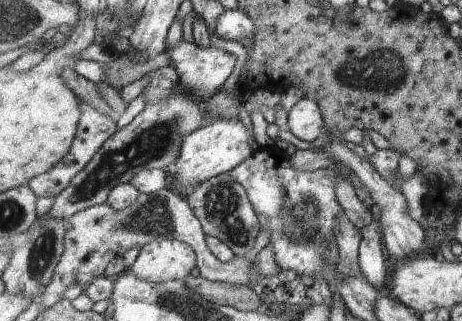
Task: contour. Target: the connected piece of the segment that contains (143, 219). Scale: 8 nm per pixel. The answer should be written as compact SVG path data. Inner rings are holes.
M171 186L156 193L141 193L136 204L126 210L114 210L114 207L110 206L108 202L80 211L66 222L65 251L55 270L52 282L46 288L46 296L52 298L55 305L56 302L59 302L58 293L64 299L64 292L72 284L80 284L85 289L91 282L103 275L110 261L118 255L123 256L131 248L141 249L152 241L162 239L176 239L190 243L190 246L197 251L197 268L202 277L215 283L249 286L250 282L256 280L256 276L260 276L260 272L252 268L252 264L256 264L256 256L270 242L271 237L269 230L261 225L256 248L245 252L244 256L235 255L230 262L222 262L210 250L201 219L194 214L187 196L181 196Z

